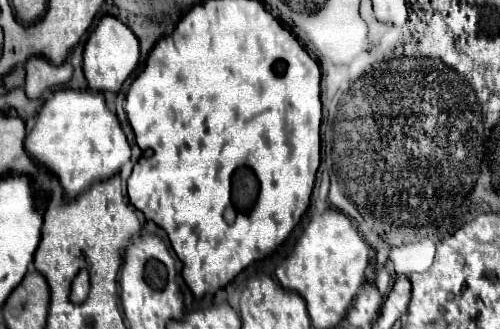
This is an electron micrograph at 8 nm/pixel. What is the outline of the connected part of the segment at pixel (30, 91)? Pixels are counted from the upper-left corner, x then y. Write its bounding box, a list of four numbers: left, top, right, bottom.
[24,58,72,100]

